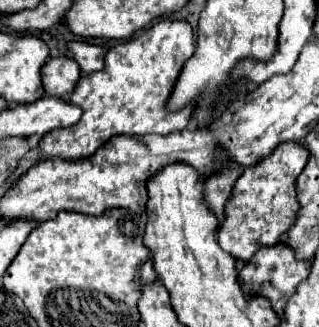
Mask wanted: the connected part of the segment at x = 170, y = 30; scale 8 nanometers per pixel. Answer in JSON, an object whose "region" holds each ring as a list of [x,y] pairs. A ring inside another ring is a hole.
{"region":[[[159,21],[139,37],[115,45],[105,55],[105,67],[99,73],[79,79],[71,103],[83,109],[79,123],[49,131],[41,141],[43,159],[83,159],[93,155],[111,137],[117,135],[169,135],[183,131],[193,115],[193,107],[169,111],[167,101],[179,79],[183,63],[195,53],[193,27],[187,21]]]}

